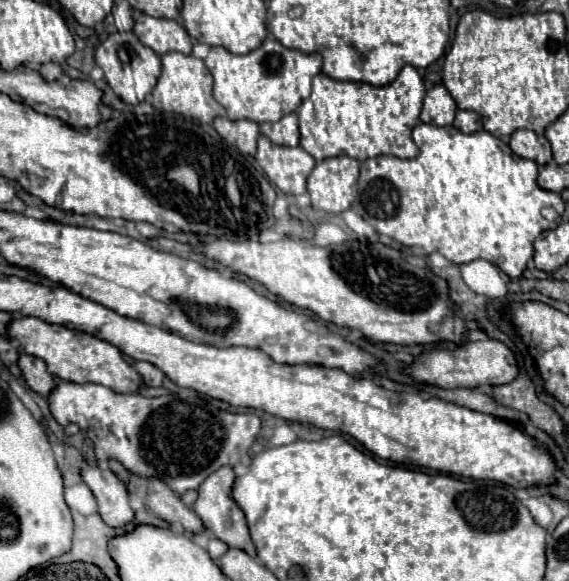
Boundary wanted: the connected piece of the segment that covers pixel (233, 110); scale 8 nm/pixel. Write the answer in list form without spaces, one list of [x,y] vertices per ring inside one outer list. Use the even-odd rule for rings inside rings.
[[[269,37],[247,55],[233,55],[225,47],[211,47],[205,65],[215,79],[213,95],[225,107],[229,119],[265,123],[279,121],[283,115],[297,111],[301,101],[311,95],[311,79],[321,71],[321,55],[287,49]]]

